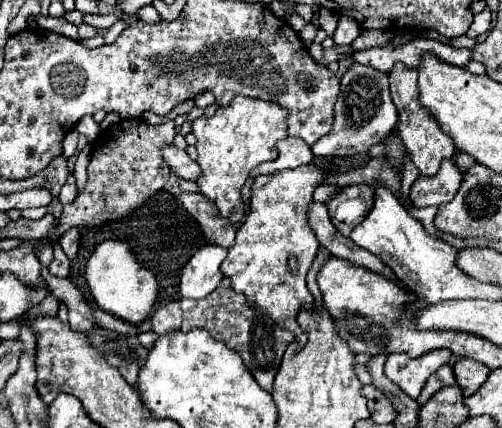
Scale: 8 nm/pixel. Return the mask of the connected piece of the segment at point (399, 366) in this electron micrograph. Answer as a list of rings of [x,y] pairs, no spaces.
[[[430,350],[430,354],[422,354],[422,358],[410,358],[408,354],[390,354],[384,364],[384,372],[410,398],[418,398],[426,378],[434,374],[442,364],[446,364],[448,358],[450,350]]]

